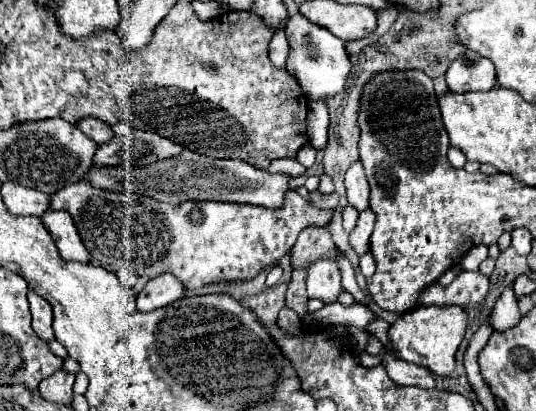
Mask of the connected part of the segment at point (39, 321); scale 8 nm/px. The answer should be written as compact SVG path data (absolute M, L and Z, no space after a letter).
M29 290L29 304L31 304L31 316L33 316L33 330L45 340L51 342L53 336L53 308L47 300L43 300L39 294L35 294L33 290Z

